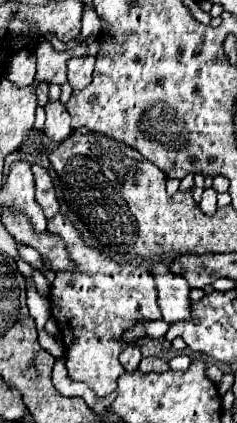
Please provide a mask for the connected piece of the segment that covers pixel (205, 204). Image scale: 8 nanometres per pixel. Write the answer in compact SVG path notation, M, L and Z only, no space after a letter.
M206 188L200 200L200 208L204 214L214 214L216 212L216 190L214 188Z

